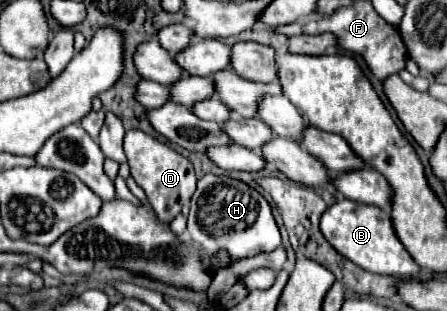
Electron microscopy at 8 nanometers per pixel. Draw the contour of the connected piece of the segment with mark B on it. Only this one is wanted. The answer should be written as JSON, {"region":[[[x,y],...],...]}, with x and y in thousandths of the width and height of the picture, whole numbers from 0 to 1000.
{"region":[[[761,640],[720,685],[716,743],[761,820],[770,820],[774,833],[828,878],[855,878],[877,891],[922,891],[935,878],[935,852],[899,794],[872,723],[868,672],[810,659],[783,640]]]}

